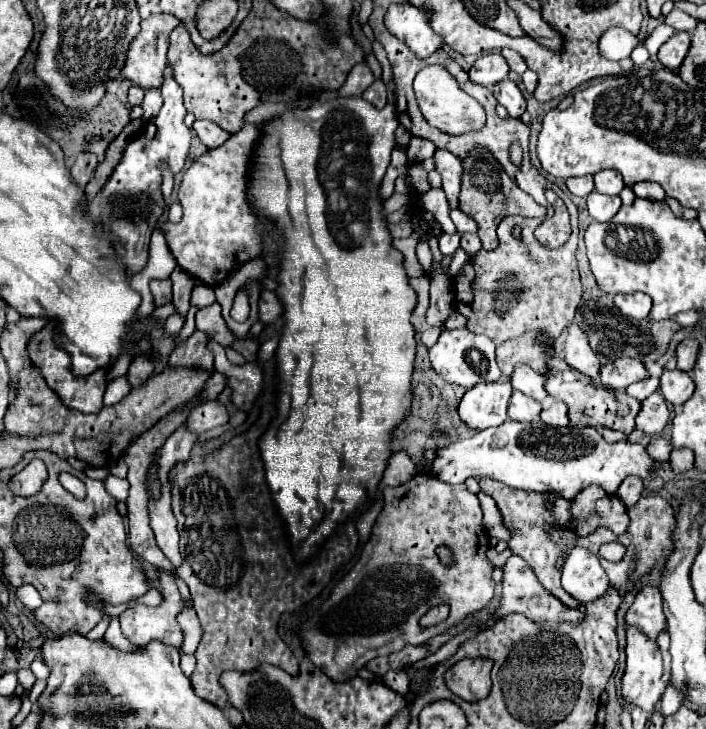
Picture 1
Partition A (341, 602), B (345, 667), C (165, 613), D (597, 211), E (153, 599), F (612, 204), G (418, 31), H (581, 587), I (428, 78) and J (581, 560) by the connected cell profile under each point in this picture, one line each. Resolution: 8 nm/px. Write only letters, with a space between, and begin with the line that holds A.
A B
C
D F
E
G
H J
I

